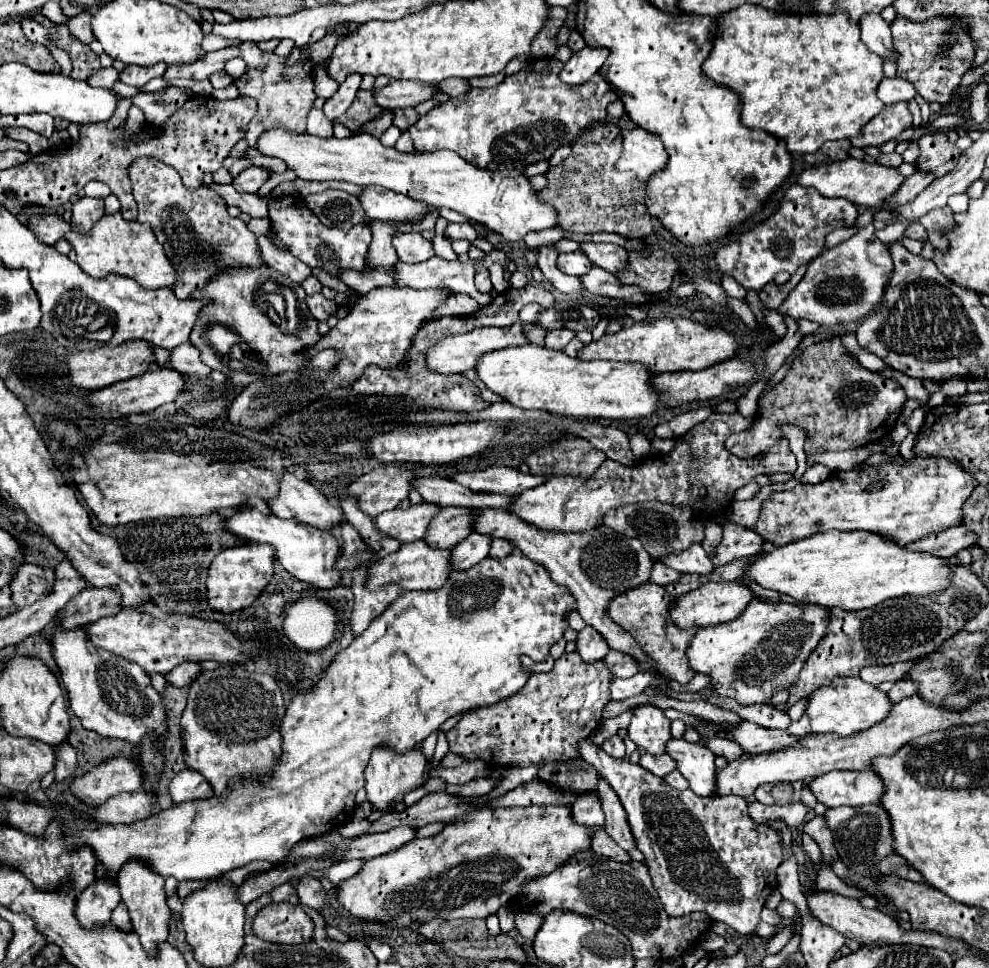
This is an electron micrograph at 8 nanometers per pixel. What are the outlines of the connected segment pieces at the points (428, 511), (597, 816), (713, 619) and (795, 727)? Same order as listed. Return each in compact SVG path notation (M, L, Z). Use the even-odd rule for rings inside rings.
M423 501L419 505L411 505L405 511L403 509L385 511L381 513L381 517L375 517L373 521L377 525L377 531L405 545L405 543L413 543L425 537L429 521L433 519L433 513L439 513L439 507L435 503Z
M587 793L587 795L577 797L571 805L571 813L579 825L585 825L585 827L603 827L605 825L605 815L603 815L597 793Z
M709 581L709 583L685 593L685 595L675 597L671 601L671 607L669 607L669 617L679 629L687 629L687 627L703 629L703 627L733 621L737 615L741 615L741 611L747 607L747 603L751 599L753 599L753 593L737 581L731 581L731 583L713 583L713 581Z
M803 714L798 721L792 722L787 730L793 736L805 736L811 732L809 717L806 714Z

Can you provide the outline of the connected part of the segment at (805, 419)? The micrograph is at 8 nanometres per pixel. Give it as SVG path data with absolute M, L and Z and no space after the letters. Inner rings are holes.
M833 337L823 343L815 343L807 347L791 365L783 381L779 381L775 387L769 387L759 397L759 411L755 415L753 425L737 435L731 435L725 441L725 447L737 455L737 457L755 457L765 451L769 451L777 441L783 439L781 425L795 425L805 433L805 453L813 455L819 451L845 451L845 449L857 449L871 445L875 441L881 441L889 437L901 407L905 403L905 391L891 379L883 379L877 373L861 367L855 359L845 355L845 349L841 345L839 337Z

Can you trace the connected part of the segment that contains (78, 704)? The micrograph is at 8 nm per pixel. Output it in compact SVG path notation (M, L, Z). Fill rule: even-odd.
M55 625L51 647L61 679L67 687L69 707L81 719L85 729L103 737L129 741L133 747L141 745L143 737L149 733L165 735L167 721L161 697L153 689L149 675L137 663L125 661L125 657L117 657L105 649L97 649L89 641L85 627L65 631L61 625Z

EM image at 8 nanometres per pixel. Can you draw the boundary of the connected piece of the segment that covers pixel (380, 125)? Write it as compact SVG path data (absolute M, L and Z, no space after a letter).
M385 111L381 119L367 123L367 125L365 125L361 131L367 131L367 133L371 133L373 137L381 137L381 135L383 135L383 131L385 131L385 129L391 125L391 119L393 119L393 115L391 115L389 111Z

